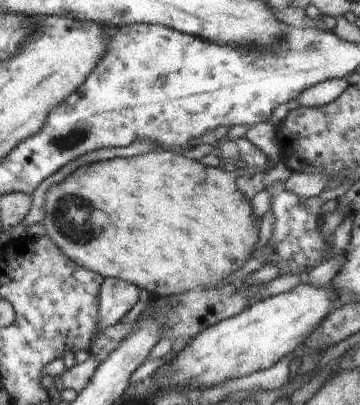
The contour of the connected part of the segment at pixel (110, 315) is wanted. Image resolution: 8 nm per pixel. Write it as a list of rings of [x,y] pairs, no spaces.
[[[105,278],[100,288],[97,328],[99,333],[120,323],[139,302],[140,289],[131,283]]]

